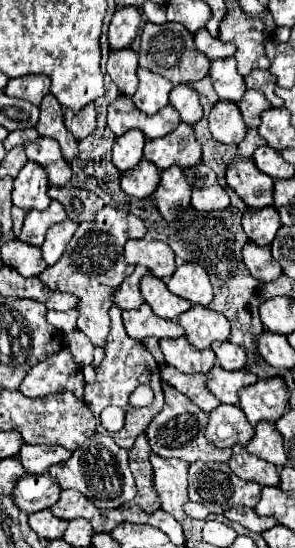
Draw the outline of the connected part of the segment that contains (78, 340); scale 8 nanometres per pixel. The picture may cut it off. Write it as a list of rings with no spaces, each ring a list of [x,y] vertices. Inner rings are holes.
[[[74,331],[70,335],[66,335],[66,349],[74,355],[78,365],[90,365],[92,363],[92,343],[90,339],[86,339],[86,335],[82,335],[82,331]]]

